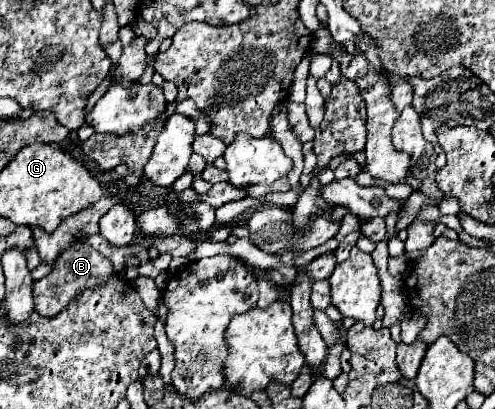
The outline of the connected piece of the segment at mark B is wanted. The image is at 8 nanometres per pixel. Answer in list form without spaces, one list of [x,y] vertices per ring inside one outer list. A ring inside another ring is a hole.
[[[73,242],[65,252],[57,256],[53,262],[53,270],[35,282],[33,298],[35,298],[35,312],[41,316],[55,316],[59,314],[79,292],[85,288],[95,290],[101,284],[107,282],[107,278],[113,274],[113,264],[109,258],[105,258],[99,250],[89,246],[87,242]]]

